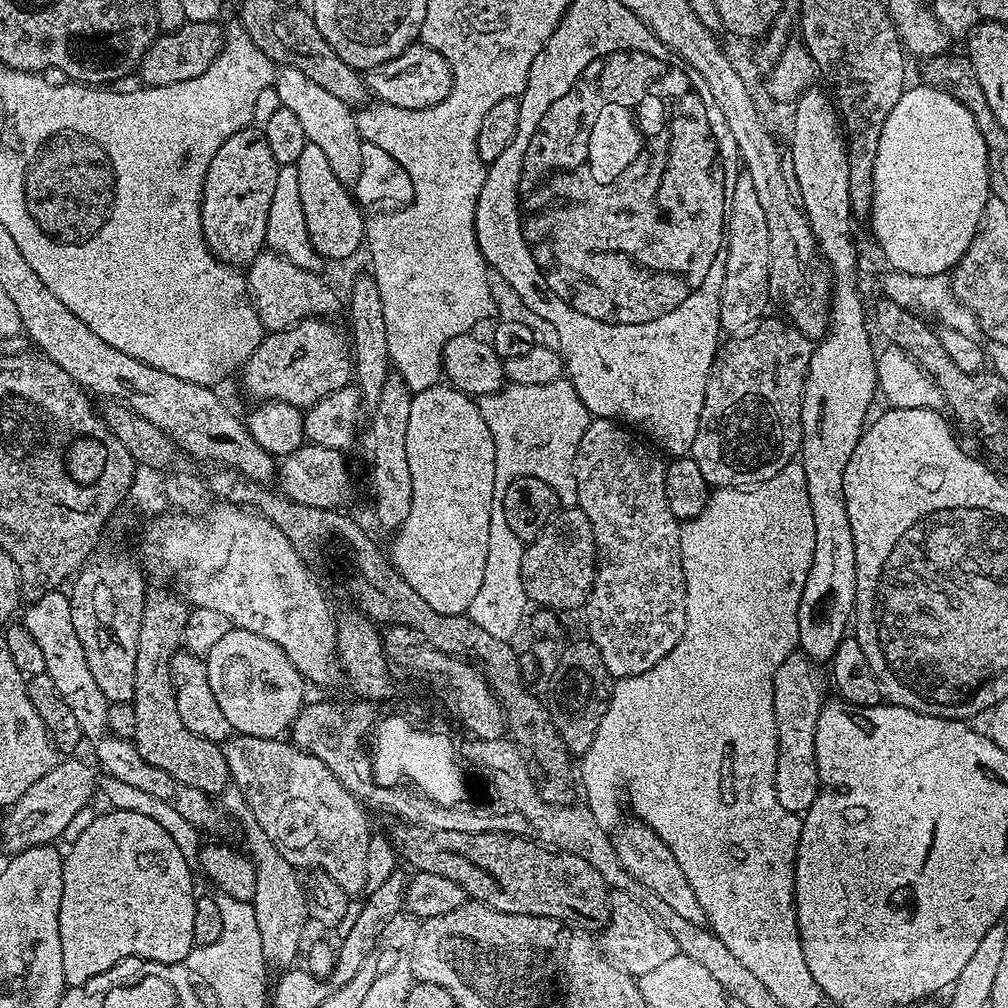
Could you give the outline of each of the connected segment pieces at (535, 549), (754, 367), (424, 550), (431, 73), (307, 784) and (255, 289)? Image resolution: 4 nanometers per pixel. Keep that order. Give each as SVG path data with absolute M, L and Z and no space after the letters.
M564 506L525 547L521 560L522 586L527 599L544 610L583 609L596 573L596 543L590 518L579 506Z
M787 319L759 321L747 334L741 335L728 349L721 351L706 382L706 398L698 422L698 434L694 434L691 457L698 462L702 478L713 489L751 488L778 474L797 459L802 434L802 402L804 380L810 370L810 358L814 347L802 330L788 323Z
M437 386L415 393L410 402L410 419L406 421L406 462L410 462L410 486L412 487L410 514L406 514L406 522L402 522L400 529L391 537L393 540L390 563L402 579L410 582L410 590L418 593L432 609L438 610L438 614L465 615L468 607L477 597L478 590L481 589L485 573L494 487L494 438L490 438L490 426L486 426L486 418L482 418L479 403L473 397L467 396L466 393L451 386Z
M422 42L412 44L398 58L390 58L390 62L369 68L362 76L364 87L379 103L389 108L405 108L406 110L422 110L433 108L446 98L452 89L452 71L450 62L438 54L438 50L430 50Z
M233 735L223 741L224 757L231 783L235 791L244 795L248 809L252 811L252 819L256 821L259 835L286 862L290 862L297 870L315 870L330 874L342 890L349 894L363 893L366 882L366 854L373 829L368 829L368 816L364 804L352 796L350 790L342 786L342 782L331 773L326 762L322 762L314 754L303 752L295 744L284 738L260 738L244 735Z
M265 250L258 253L247 265L246 279L252 304L268 332L280 332L300 320L328 318L336 308L336 292L323 280L323 275L294 266L284 256Z

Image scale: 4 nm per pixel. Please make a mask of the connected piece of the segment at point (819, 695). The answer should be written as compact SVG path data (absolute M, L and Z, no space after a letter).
M797 650L790 653L786 662L782 662L774 674L774 714L778 726L774 788L778 802L782 802L786 810L797 814L807 812L808 807L818 798L822 787L816 761L816 731L820 706L826 699L826 676L819 671L823 672L815 660Z

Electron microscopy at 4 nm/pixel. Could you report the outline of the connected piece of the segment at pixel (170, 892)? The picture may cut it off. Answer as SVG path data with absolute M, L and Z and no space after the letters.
M104 810L101 816L96 816L84 829L80 832L80 837L72 844L72 849L66 852L64 856L64 877L62 878L62 906L58 914L58 930L62 938L62 970L64 971L64 983L68 988L79 988L87 985L87 980L92 980L95 976L100 976L103 972L108 972L115 966L119 960L128 960L131 956L137 956L140 960L153 960L156 964L180 964L183 965L188 959L194 947L194 906L196 905L197 889L192 889L192 872L188 869L190 863L189 857L182 851L178 850L178 846L174 842L174 838L170 838L170 834L166 834L166 830L162 830L162 826L158 826L158 822L146 818L146 814L134 814L130 810Z

